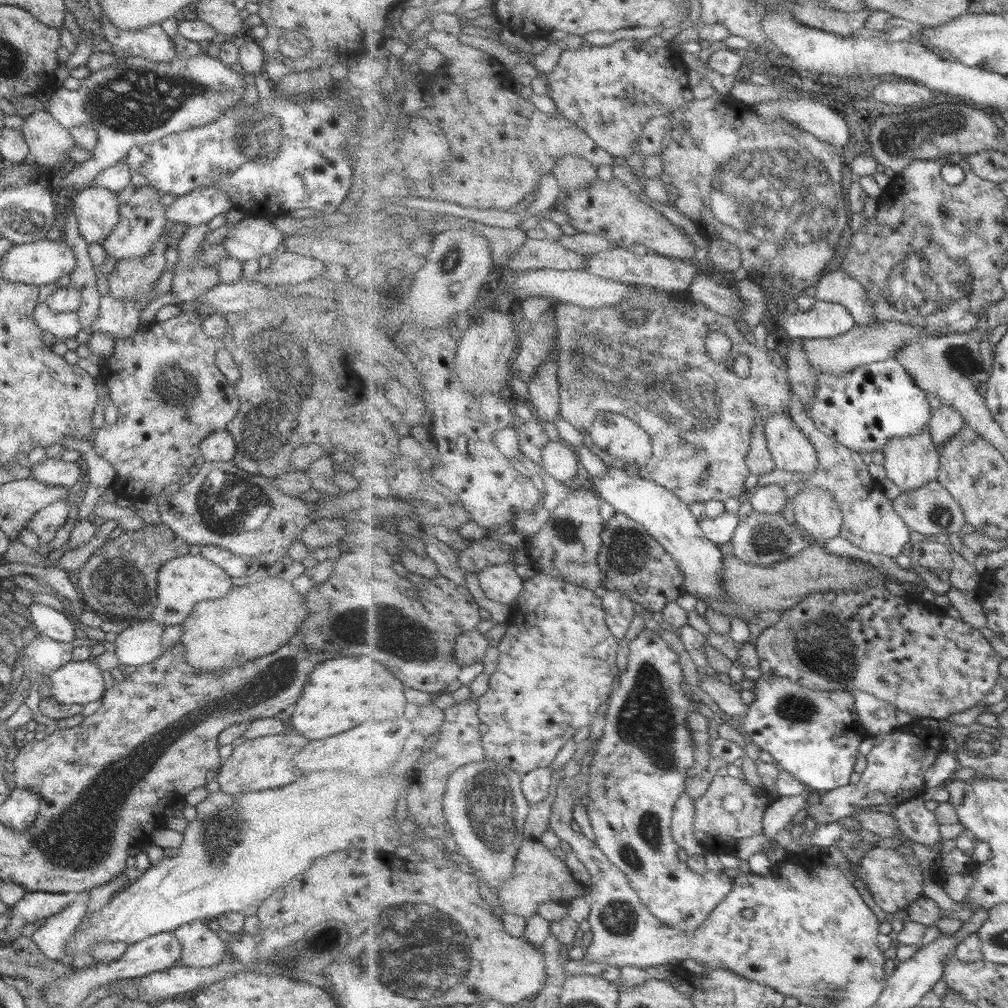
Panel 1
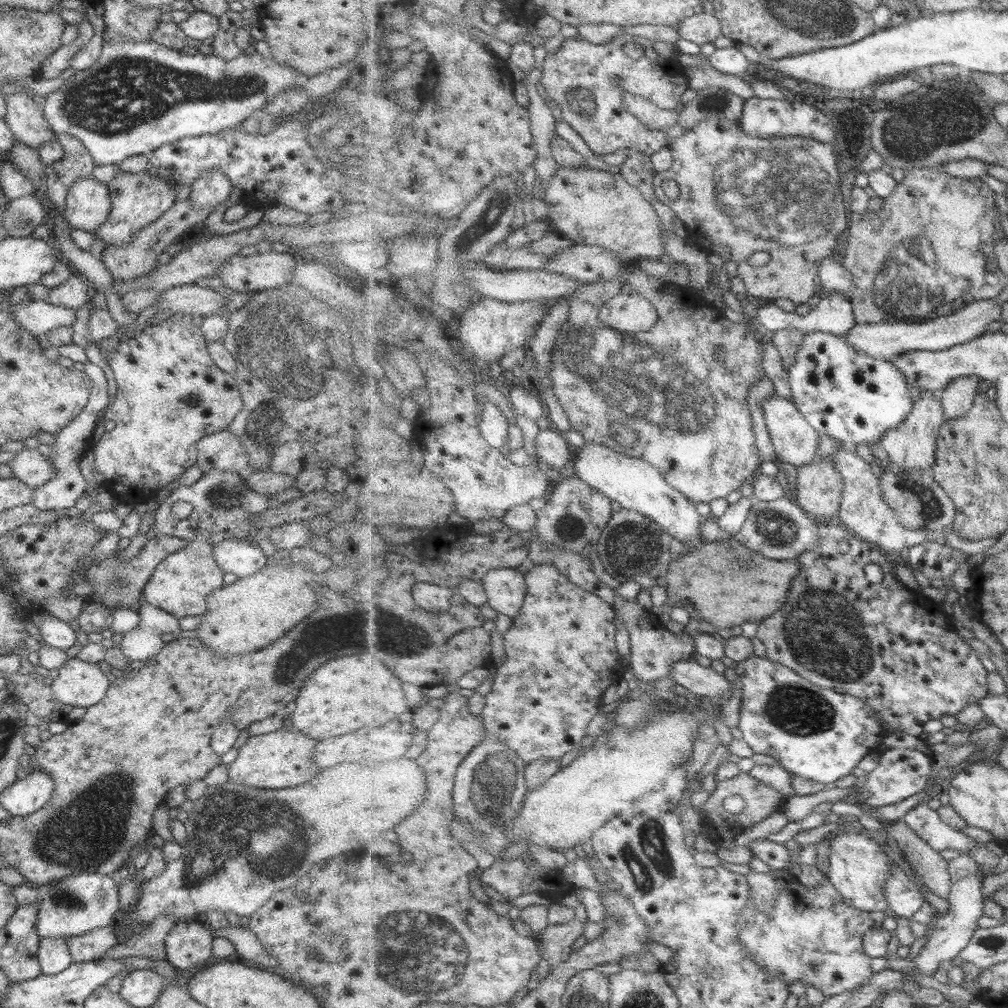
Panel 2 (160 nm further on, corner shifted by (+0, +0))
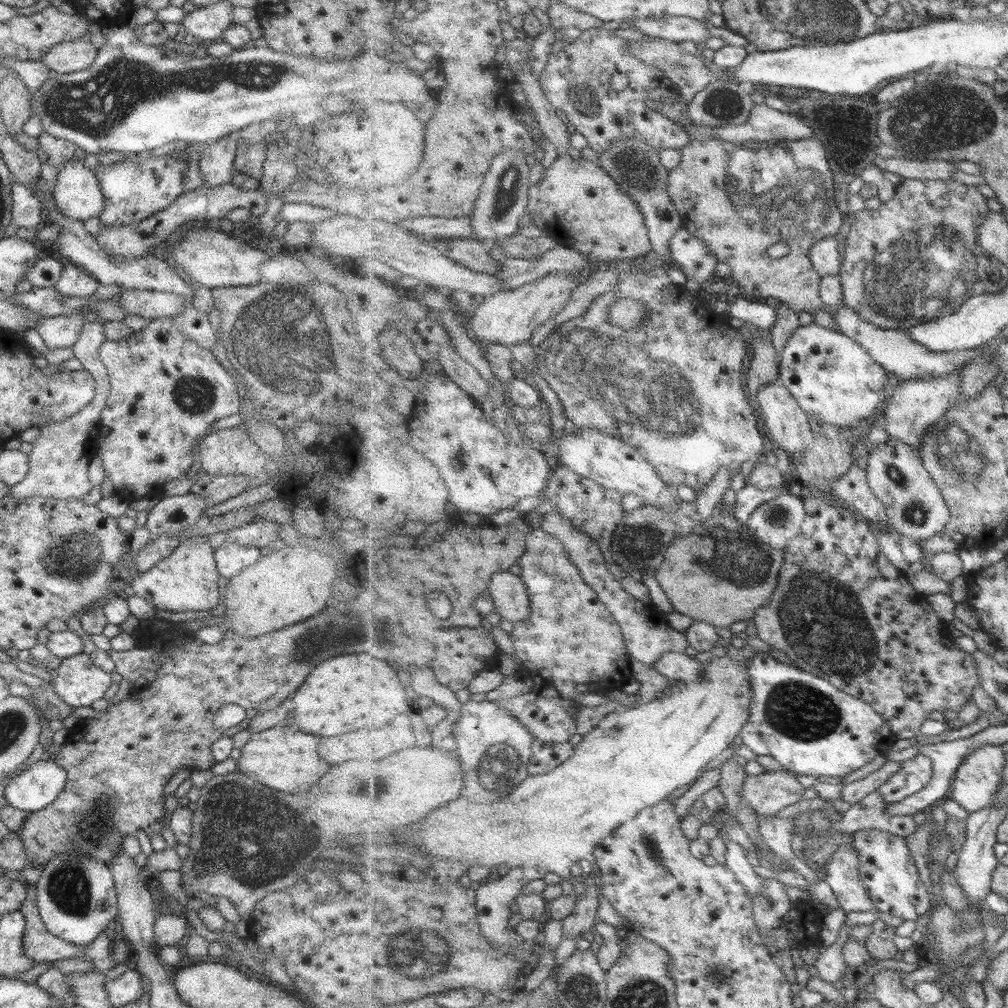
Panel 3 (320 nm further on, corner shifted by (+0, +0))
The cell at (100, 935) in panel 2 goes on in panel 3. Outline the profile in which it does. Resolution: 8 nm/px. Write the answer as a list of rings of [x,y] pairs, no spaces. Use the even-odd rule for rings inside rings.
[[[35,885],[27,888],[27,899],[19,911],[25,916],[23,951],[32,962],[54,962],[64,958],[78,957],[88,944],[76,946],[52,935],[39,915]]]

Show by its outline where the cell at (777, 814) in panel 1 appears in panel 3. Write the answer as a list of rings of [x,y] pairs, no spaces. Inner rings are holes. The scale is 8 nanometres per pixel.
[[[889,760],[879,770],[870,773],[867,777],[844,785],[842,800],[851,805],[857,804],[872,794],[879,791],[897,773],[902,770],[903,762]]]

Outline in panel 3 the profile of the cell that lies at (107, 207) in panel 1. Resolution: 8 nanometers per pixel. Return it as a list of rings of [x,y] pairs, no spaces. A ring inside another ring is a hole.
[[[82,161],[65,162],[56,175],[56,184],[51,187],[55,206],[66,218],[74,218],[74,220],[84,222],[100,216],[104,210],[104,200],[106,199],[98,187],[98,179],[92,170],[84,166]]]

